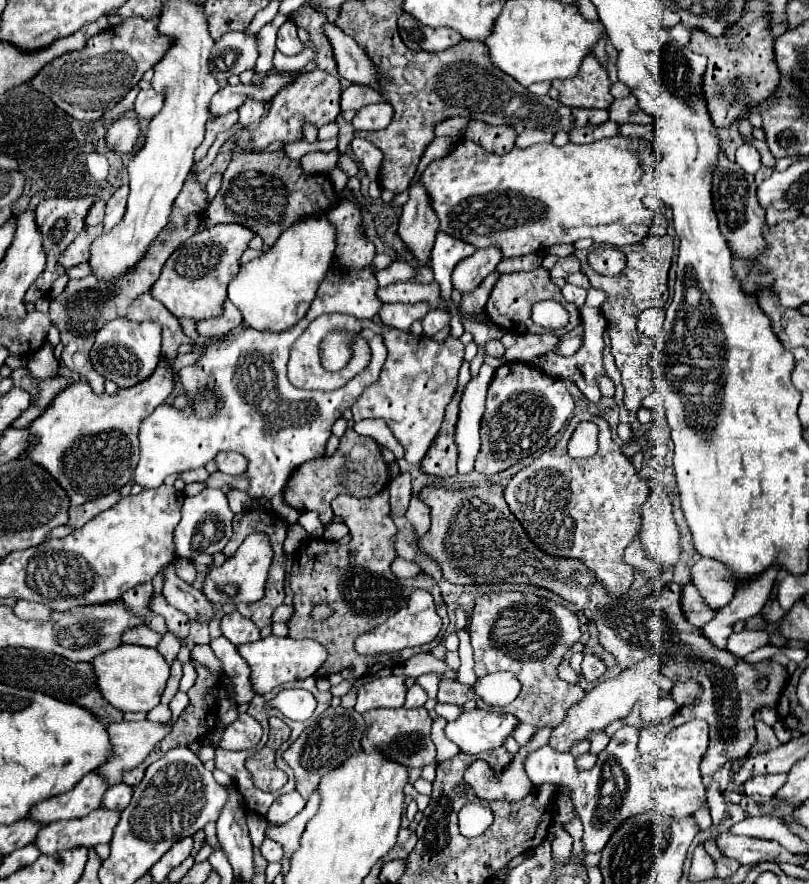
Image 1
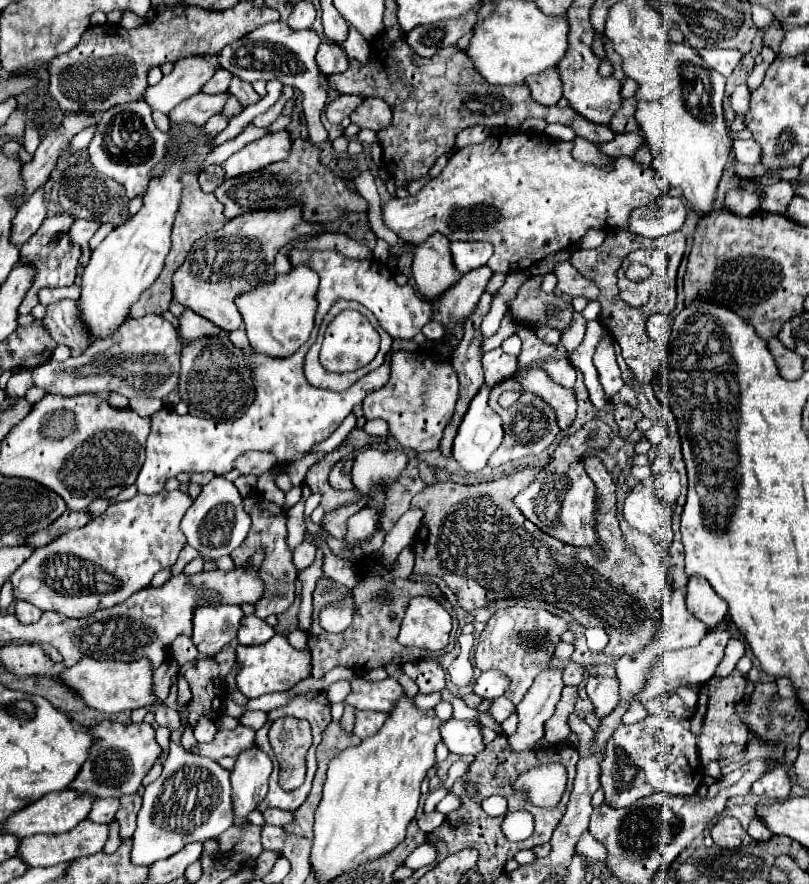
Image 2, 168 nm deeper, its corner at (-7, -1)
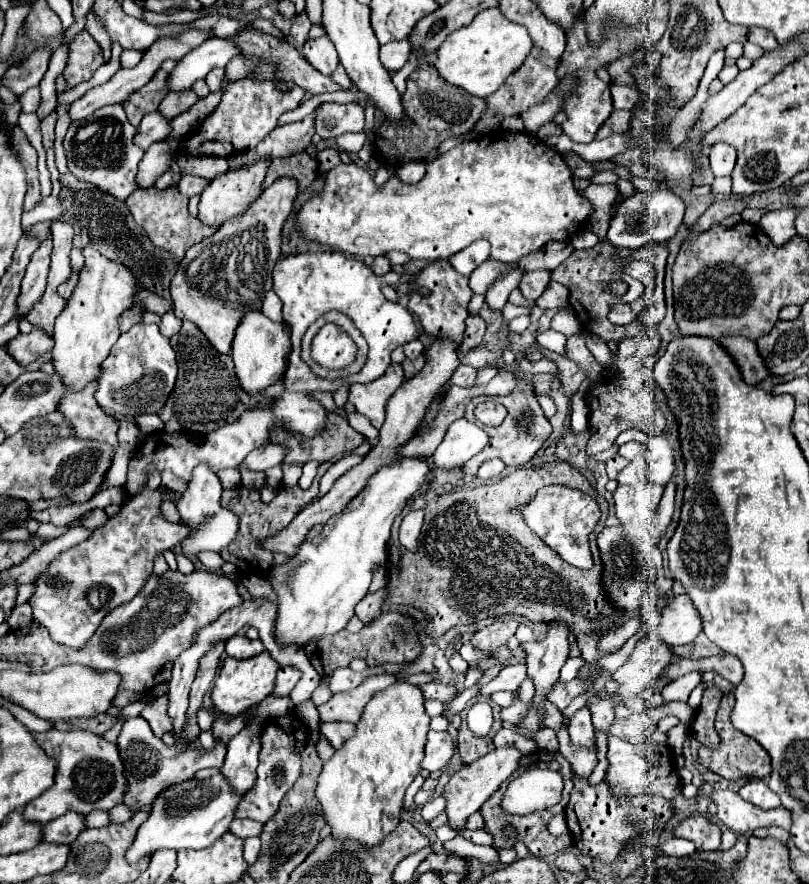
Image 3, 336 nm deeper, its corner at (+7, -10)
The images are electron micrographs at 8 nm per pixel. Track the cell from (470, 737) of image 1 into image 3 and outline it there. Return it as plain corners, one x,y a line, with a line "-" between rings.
428,731
428,739
426,739
426,757
422,761
422,769
428,771
438,771
444,769
450,759
456,753
456,743
450,731

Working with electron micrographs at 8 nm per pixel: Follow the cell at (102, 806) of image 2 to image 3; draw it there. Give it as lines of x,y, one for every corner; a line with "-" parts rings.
70,811
68,815
62,815
44,825
44,841
68,845
76,839
76,835
80,835
82,829
84,829
84,815

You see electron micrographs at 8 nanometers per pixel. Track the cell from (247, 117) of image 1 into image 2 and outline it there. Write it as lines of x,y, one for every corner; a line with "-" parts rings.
232,76
230,80
230,86
228,86
228,92
232,92
244,106
250,106
250,104
256,104
260,100
260,96
252,90
252,84
250,82
244,82
240,80
238,76

